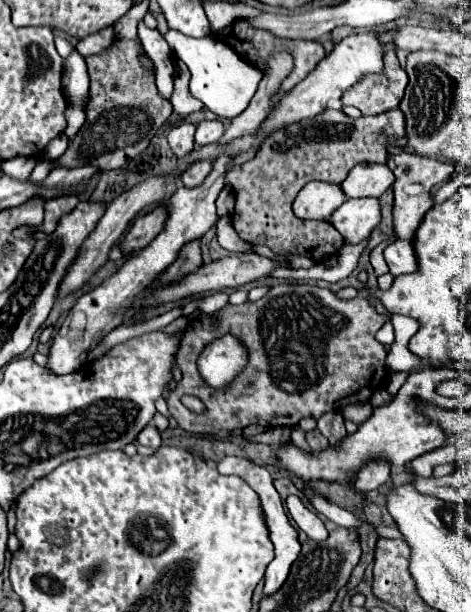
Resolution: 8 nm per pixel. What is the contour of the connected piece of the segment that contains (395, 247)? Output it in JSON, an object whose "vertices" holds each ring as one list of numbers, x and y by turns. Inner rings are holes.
{"vertices":[[404,239,392,241,384,249,384,259,392,275,404,275,404,273,418,271,418,259,416,259,412,241,404,241]]}

